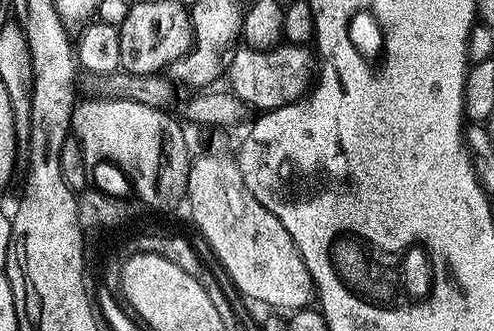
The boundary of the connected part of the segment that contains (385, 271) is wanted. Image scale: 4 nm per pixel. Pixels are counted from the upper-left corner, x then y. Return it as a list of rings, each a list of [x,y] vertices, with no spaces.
[[[340,226],[340,230],[332,230],[332,238],[328,238],[328,270],[332,270],[332,279],[340,282],[340,290],[344,290],[348,298],[356,298],[360,306],[372,306],[372,310],[384,310],[384,314],[400,314],[400,310],[420,310],[420,306],[428,306],[428,302],[422,304],[418,298],[406,294],[408,284],[402,260],[408,258],[412,252],[420,252],[424,248],[428,250],[428,254],[436,254],[436,250],[432,250],[432,246],[424,242],[424,238],[412,238],[412,242],[404,242],[404,246],[396,246],[396,250],[392,250],[392,246],[380,246],[380,242],[372,242],[372,238],[368,238],[368,234],[360,234],[360,230]]]

